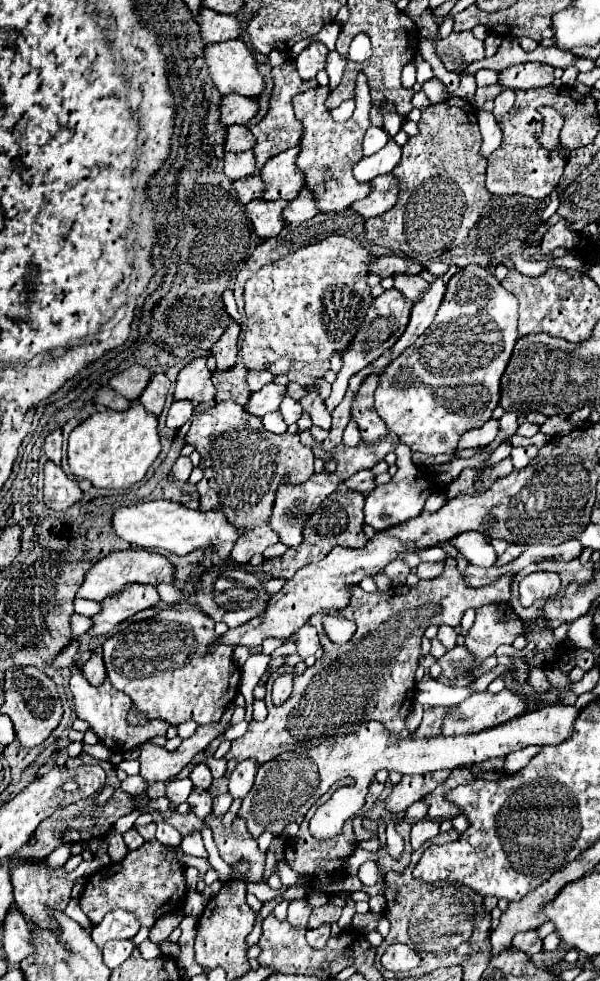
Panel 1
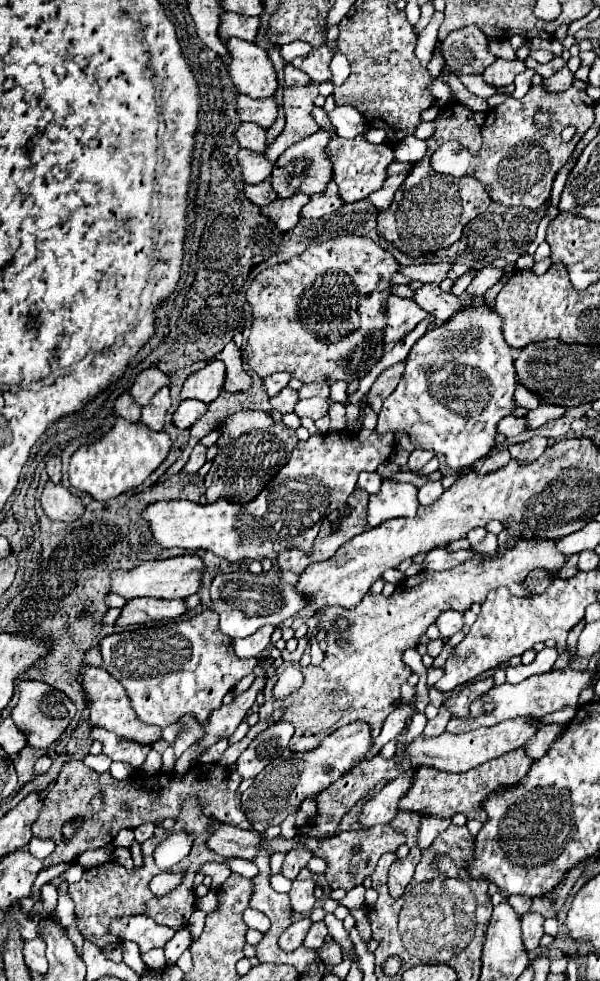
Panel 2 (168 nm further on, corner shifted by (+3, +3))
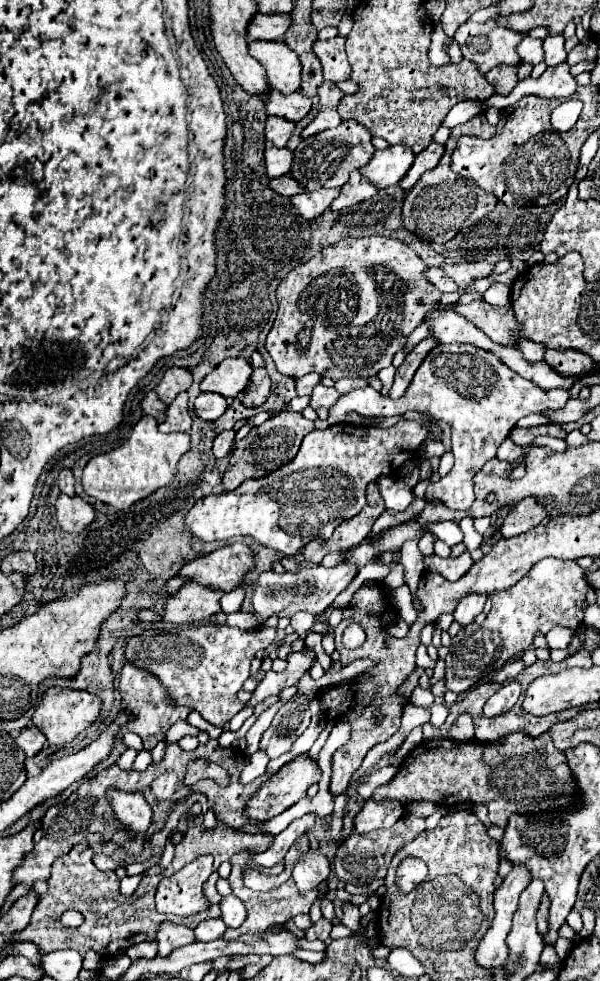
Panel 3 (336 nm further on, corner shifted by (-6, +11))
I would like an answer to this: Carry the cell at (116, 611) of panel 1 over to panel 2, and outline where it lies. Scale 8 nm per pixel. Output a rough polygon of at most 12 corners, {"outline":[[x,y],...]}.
{"outline":[[134,598],[118,626],[168,622],[188,612],[184,600]]}

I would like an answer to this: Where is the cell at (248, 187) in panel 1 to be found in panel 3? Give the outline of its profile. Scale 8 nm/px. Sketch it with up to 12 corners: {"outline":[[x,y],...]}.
{"outline":[[289,174],[271,178],[269,188],[295,196],[303,188]]}

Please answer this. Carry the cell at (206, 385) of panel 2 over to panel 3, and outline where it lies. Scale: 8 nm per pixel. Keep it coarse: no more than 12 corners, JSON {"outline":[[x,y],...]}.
{"outline":[[227,358],[201,382],[201,392],[235,398],[247,386],[251,366]]}

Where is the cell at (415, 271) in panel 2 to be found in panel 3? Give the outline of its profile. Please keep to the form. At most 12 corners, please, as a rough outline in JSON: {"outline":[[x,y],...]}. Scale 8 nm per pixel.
{"outline":[[489,262],[439,266],[459,288],[473,278],[491,276]]}

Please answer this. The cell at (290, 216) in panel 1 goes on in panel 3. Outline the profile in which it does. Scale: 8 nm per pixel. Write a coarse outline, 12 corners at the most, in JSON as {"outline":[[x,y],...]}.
{"outline":[[351,172],[331,210],[345,210],[375,196],[377,188]]}

